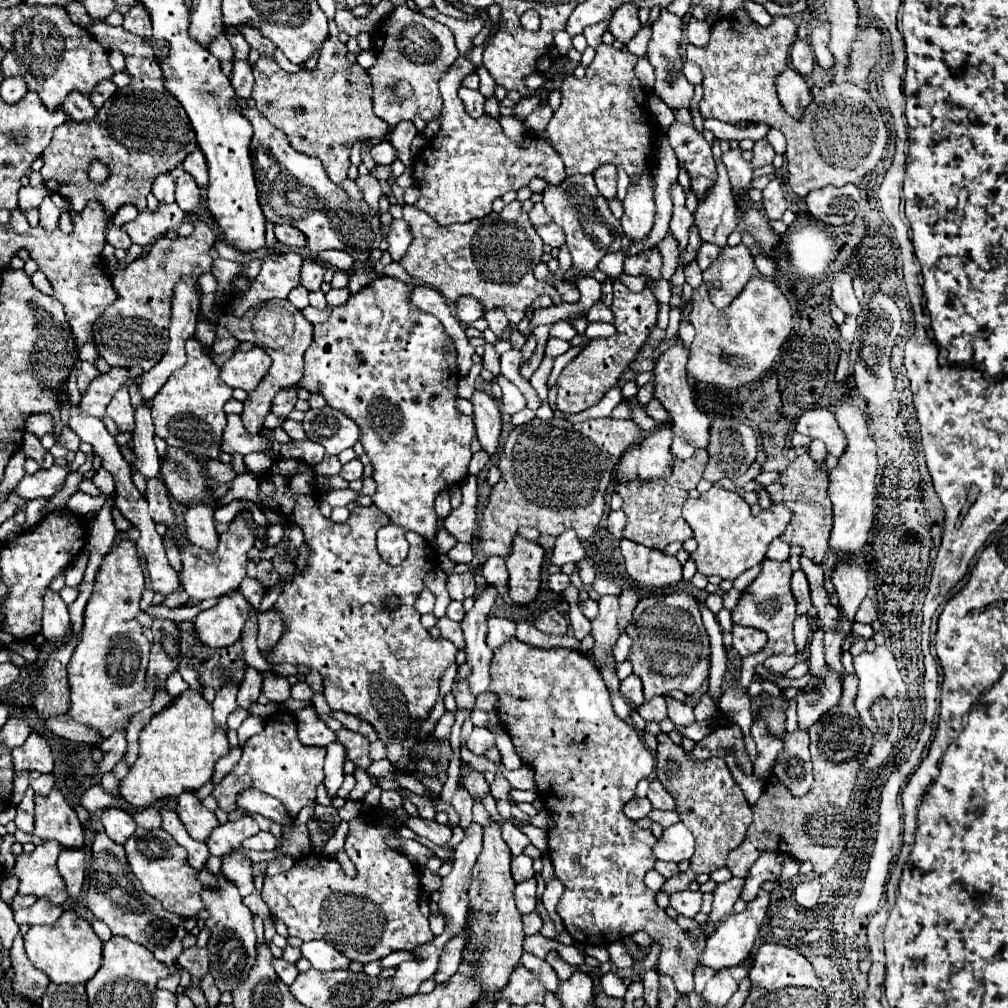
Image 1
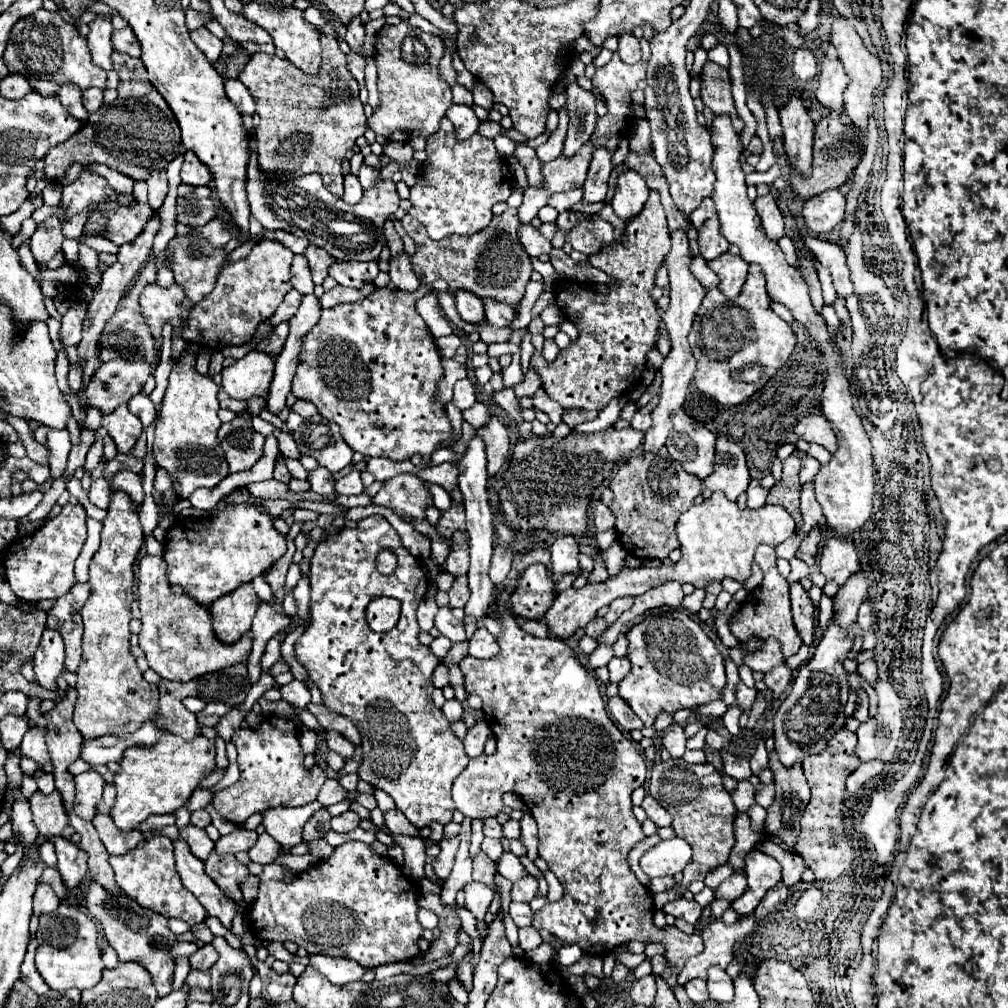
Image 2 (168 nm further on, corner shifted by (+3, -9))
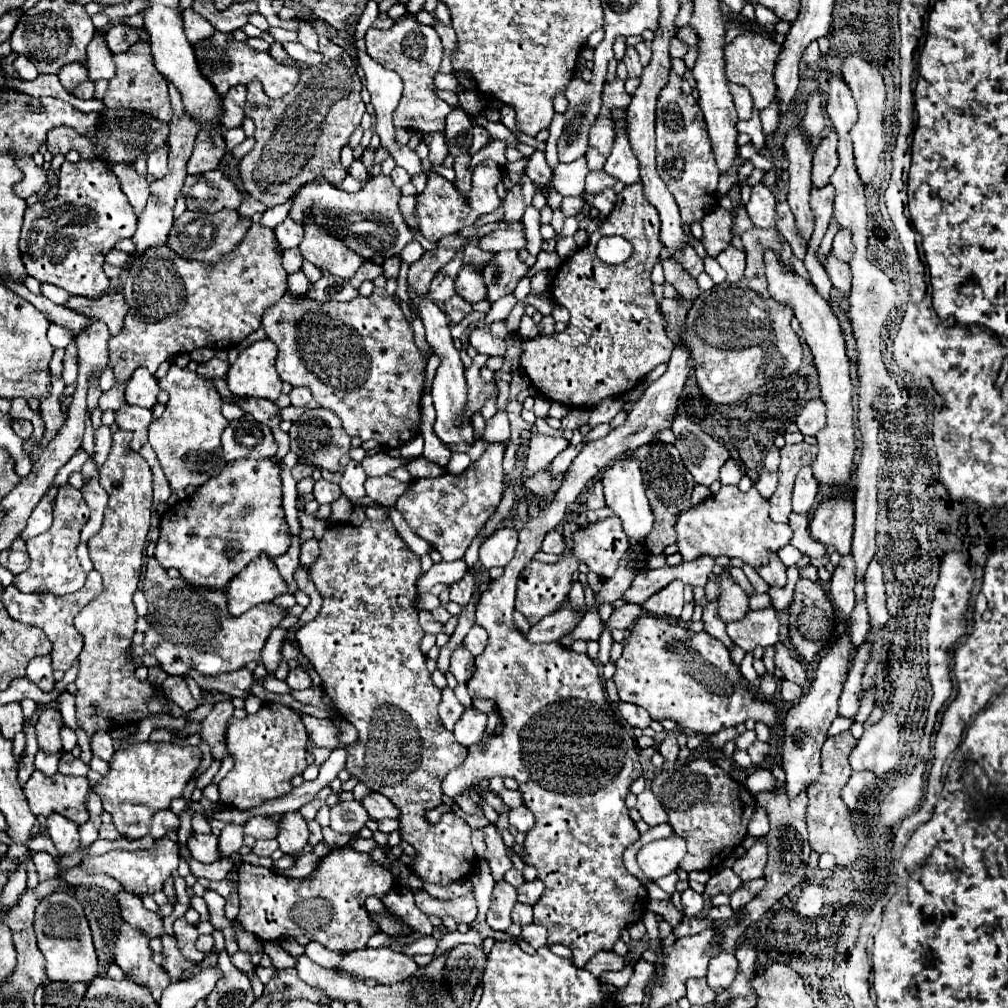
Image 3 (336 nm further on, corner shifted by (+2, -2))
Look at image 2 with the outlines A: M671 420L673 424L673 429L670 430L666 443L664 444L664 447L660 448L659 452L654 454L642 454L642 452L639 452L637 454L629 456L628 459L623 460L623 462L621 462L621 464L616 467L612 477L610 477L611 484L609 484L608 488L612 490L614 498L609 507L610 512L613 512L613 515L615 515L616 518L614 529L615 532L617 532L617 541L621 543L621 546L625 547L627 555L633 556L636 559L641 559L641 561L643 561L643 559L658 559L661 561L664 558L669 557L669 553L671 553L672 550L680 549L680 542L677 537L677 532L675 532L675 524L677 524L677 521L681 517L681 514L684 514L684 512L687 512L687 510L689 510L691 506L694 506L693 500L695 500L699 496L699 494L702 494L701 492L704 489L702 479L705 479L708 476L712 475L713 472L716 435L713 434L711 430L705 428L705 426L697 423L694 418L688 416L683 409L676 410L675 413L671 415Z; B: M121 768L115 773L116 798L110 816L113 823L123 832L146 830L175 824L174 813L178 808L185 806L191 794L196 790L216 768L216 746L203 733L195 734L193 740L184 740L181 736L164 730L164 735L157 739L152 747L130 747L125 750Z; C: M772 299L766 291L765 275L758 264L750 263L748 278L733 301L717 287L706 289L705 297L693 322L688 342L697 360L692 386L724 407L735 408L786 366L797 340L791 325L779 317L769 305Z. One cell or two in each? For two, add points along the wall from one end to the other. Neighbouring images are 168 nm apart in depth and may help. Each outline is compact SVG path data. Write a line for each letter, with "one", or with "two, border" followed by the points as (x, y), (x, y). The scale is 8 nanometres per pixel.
A: two, border (664, 447), (684, 469), (701, 479)
B: two, border (173, 813), (151, 814), (137, 828)
C: one

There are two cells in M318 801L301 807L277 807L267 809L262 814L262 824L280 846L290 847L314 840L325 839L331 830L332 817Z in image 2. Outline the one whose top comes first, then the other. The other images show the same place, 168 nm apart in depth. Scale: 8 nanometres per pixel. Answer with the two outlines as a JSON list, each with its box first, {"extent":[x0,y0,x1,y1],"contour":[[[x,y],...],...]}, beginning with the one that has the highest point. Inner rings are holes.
[{"extent":[262,801,322,847],"contour":[[[313,801],[301,807],[277,807],[267,809],[262,814],[262,824],[280,846],[290,847],[302,842],[302,833],[311,815],[322,807],[318,801]]]},{"extent":[302,807,332,844],"contour":[[[321,807],[307,820],[302,833],[302,841],[309,844],[314,840],[325,839],[325,834],[331,830],[332,817],[327,807]]]}]

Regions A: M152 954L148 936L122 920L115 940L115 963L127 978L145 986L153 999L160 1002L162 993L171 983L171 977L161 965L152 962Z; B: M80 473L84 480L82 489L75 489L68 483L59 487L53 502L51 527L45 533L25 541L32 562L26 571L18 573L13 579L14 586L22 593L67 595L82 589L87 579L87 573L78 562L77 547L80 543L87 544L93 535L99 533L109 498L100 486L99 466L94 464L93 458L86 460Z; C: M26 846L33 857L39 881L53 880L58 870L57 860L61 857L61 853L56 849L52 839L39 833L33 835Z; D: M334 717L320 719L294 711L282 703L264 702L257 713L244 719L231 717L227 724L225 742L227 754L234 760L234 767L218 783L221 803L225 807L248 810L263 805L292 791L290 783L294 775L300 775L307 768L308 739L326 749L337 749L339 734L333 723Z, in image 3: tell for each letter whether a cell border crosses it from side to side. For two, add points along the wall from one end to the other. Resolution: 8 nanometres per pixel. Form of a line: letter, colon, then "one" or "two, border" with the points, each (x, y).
A: one
B: two, border (80, 490), (83, 500), (90, 511), (87, 521), (79, 533), (78, 540), (80, 542)
C: two, border (31, 854), (34, 851), (45, 850), (56, 860)
D: two, border (294, 712), (300, 717), (308, 738)

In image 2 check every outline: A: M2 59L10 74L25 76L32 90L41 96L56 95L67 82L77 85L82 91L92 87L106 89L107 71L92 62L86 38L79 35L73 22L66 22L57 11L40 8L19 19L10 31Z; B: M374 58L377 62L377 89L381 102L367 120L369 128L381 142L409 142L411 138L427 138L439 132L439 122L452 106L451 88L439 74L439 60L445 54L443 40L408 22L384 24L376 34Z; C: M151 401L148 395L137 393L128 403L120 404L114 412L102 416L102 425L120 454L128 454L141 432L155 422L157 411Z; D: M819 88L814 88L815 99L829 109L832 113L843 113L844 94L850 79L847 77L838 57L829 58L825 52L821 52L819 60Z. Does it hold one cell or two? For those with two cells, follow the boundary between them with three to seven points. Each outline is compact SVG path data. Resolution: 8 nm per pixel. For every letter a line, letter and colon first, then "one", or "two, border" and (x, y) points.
A: one
B: one
C: two, border (128, 403), (128, 409), (141, 422), (143, 430)
D: one

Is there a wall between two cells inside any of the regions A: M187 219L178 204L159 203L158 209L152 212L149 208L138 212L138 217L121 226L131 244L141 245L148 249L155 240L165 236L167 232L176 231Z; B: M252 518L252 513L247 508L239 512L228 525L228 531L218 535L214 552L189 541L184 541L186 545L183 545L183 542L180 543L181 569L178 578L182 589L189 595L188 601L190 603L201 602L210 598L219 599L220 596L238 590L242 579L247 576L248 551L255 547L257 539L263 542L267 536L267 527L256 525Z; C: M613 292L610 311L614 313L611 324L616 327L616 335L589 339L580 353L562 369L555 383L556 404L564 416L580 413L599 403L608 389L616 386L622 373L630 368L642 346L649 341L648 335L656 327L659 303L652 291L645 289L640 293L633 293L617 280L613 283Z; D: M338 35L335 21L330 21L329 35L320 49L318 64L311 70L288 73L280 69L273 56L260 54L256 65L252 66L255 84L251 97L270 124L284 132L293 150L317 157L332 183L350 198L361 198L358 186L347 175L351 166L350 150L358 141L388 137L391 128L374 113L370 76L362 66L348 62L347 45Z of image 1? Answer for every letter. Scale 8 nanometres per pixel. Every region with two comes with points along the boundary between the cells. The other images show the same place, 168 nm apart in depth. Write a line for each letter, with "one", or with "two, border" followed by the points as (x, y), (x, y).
A: one
B: one
C: one
D: one

